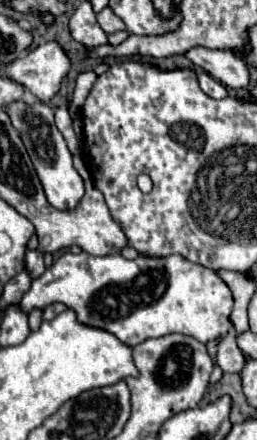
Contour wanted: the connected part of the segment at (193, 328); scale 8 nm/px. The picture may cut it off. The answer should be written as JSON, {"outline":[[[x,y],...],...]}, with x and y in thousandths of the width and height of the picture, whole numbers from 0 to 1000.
{"outline":[[[241,575],[202,607],[179,611],[171,625],[125,639],[117,661],[86,670],[86,680],[62,689],[62,698],[117,716],[132,702],[171,702],[202,689],[249,689],[265,702],[280,702],[311,734],[374,748],[405,748],[436,761],[451,761],[482,784],[529,789],[568,770],[591,766],[638,766],[654,757],[724,757],[786,780],[817,780],[833,770],[872,770],[903,743],[895,734],[895,707],[903,707],[903,661],[887,648],[833,625],[825,611],[802,611],[786,602],[755,602],[693,580],[654,580],[623,589],[584,584],[537,584],[537,589],[482,589],[475,580],[428,580],[428,584],[366,584],[350,575]]]}

